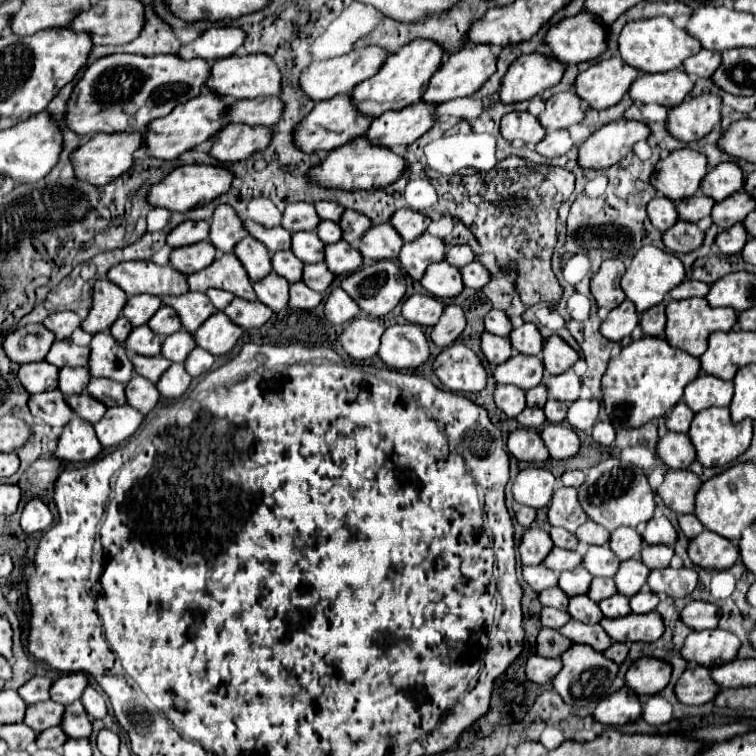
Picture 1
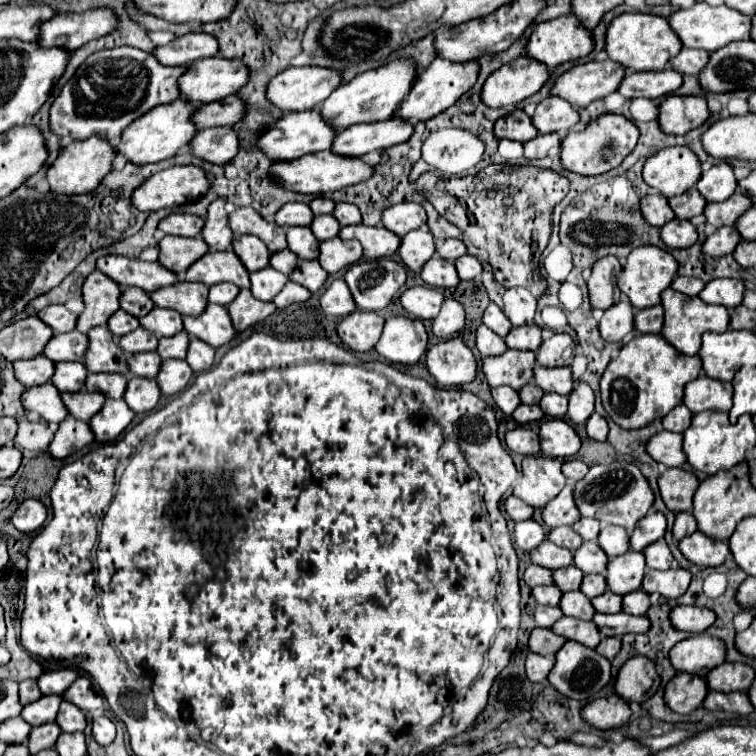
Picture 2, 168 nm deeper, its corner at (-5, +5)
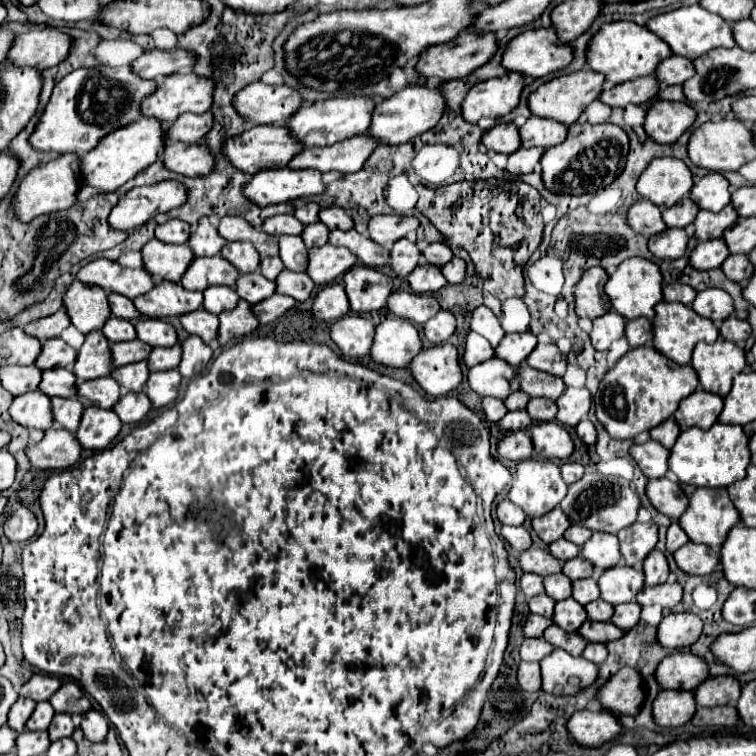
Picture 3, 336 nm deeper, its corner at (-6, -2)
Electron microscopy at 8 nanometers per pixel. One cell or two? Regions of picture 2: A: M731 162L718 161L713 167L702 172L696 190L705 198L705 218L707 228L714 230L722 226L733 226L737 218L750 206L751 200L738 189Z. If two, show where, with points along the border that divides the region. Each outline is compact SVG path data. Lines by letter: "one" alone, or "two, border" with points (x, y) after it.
A: two, border (737, 188), (724, 200), (707, 203)

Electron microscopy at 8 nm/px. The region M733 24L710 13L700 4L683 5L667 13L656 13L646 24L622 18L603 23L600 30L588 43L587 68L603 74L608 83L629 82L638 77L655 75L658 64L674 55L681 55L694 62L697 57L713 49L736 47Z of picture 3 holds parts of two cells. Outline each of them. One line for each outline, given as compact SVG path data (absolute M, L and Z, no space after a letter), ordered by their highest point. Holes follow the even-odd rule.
M700 4L683 5L680 8L674 9L667 13L656 13L647 21L646 27L653 31L658 37L663 39L673 51L674 55L681 55L682 58L687 58L694 62L697 57L706 54L707 51L713 49L736 47L736 42L733 35L733 24L720 18L720 15L710 13Z
M622 18L614 22L603 23L600 30L588 43L587 68L603 74L608 83L629 82L638 77L655 75L658 64L673 55L669 45L650 31L646 24L641 25L634 21Z

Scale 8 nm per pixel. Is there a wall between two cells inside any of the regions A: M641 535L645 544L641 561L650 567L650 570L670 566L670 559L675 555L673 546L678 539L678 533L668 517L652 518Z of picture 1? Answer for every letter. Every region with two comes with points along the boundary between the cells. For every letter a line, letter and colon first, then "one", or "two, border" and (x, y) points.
A: two, border (645, 544), (662, 543), (672, 546)

